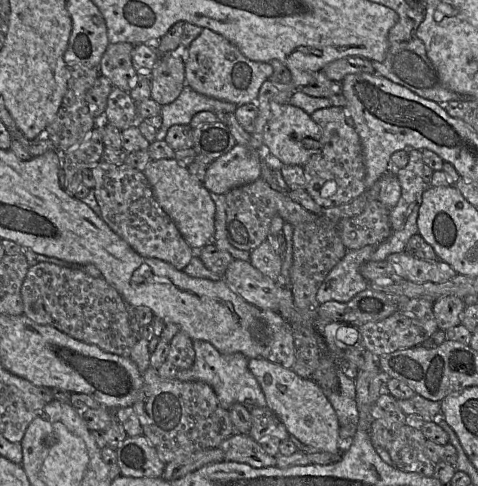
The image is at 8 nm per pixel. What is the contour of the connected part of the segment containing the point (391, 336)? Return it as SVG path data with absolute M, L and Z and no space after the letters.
M412 298L402 309L391 316L354 328L359 329L365 349L378 358L397 350L423 345L439 329L433 313L433 301L424 298Z

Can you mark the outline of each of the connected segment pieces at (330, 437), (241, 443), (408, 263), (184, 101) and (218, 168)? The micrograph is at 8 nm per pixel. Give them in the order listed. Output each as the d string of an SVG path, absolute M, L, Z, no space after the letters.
M264 358L249 359L248 368L264 393L267 407L281 420L291 435L320 452L342 454L343 446L336 412L317 383L312 379L301 378L292 369Z
M234 432L218 448L224 453L224 461L247 463L256 468L276 466L276 457L267 454L259 442L248 435Z
M406 251L391 254L386 260L403 279L415 283L441 283L458 274L448 263L440 259L425 261L411 256Z
M186 84L180 95L171 103L162 105L162 125L157 130L156 139L164 140L166 133L174 124L190 124L193 116L200 111L234 112L237 105L223 100L207 97Z
M236 144L206 169L202 185L212 193L225 195L233 188L256 181L261 172L260 151Z

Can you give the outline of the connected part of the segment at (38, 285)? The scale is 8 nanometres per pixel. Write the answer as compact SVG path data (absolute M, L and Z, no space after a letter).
M49 262L31 265L21 286L23 314L34 322L50 325L105 352L129 357L138 341L130 322L130 309L122 296L103 277L94 278L78 269Z

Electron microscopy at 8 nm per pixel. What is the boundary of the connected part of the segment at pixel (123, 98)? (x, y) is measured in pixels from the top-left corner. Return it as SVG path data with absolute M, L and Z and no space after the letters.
M114 86L107 99L105 116L108 123L119 130L133 126L136 117L136 103L130 93Z

